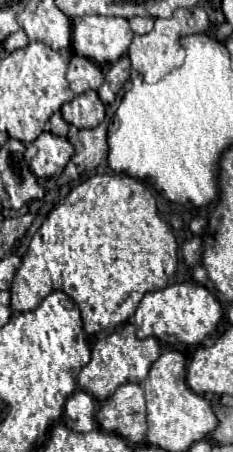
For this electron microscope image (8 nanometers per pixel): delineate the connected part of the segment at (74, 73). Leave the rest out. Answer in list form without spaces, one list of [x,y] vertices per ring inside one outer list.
[[[72,55],[66,79],[70,83],[70,89],[76,95],[80,95],[80,93],[84,93],[88,89],[98,89],[102,85],[102,81],[104,81],[104,75],[102,75],[98,63],[94,63],[92,59]]]

